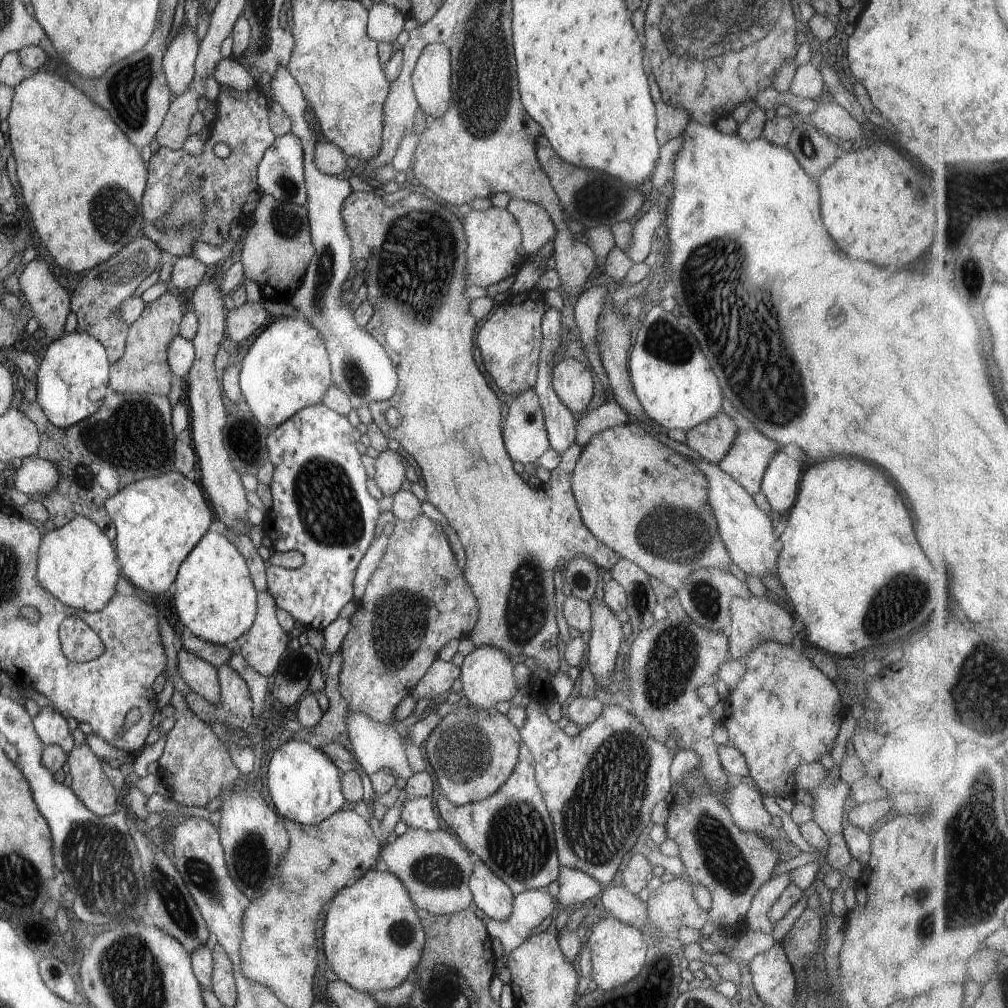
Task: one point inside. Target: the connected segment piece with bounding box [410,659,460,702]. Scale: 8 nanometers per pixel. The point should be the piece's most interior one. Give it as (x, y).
(439, 676)

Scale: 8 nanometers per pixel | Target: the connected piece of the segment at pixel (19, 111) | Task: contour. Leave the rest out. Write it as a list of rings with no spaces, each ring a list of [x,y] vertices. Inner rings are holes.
[[[34,71],[13,87],[13,96],[10,109],[6,118],[8,124],[8,142],[12,147],[12,156],[16,164],[16,176],[21,187],[24,205],[29,210],[33,228],[39,240],[45,244],[47,252],[53,256],[55,264],[69,272],[85,272],[94,266],[107,260],[116,252],[119,252],[128,242],[131,242],[141,234],[143,223],[141,197],[146,185],[146,162],[139,155],[140,150],[131,144],[122,130],[111,120],[109,113],[95,104],[79,87],[71,85],[67,80],[55,74]]]

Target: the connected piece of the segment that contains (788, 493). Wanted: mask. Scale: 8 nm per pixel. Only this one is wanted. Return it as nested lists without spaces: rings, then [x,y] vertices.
[[[777,450],[768,462],[760,482],[760,492],[773,512],[786,514],[795,502],[799,482],[799,464],[785,452]]]

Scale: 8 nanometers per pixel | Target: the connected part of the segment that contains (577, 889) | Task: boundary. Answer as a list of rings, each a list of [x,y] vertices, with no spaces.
[[[561,867],[558,870],[558,893],[555,897],[555,903],[560,908],[571,906],[571,904],[581,905],[585,900],[596,896],[599,890],[603,889],[592,876],[583,871]]]

